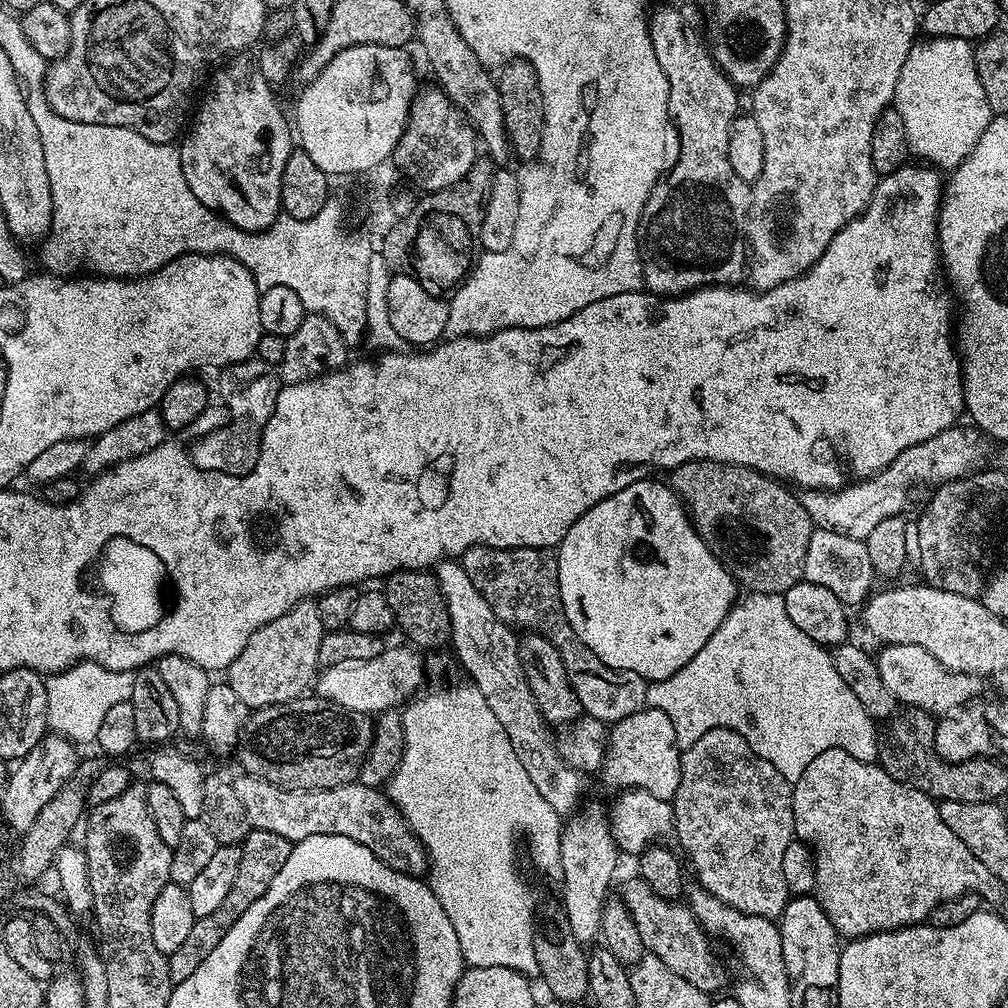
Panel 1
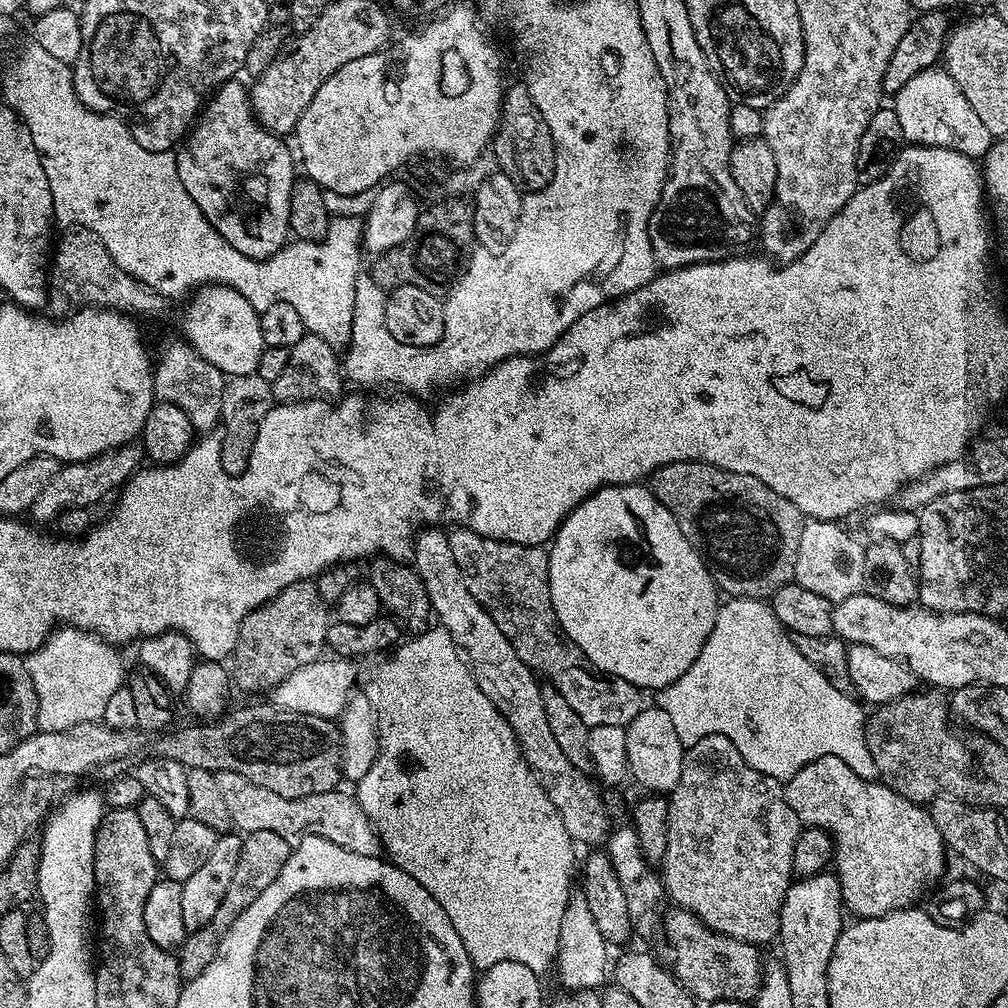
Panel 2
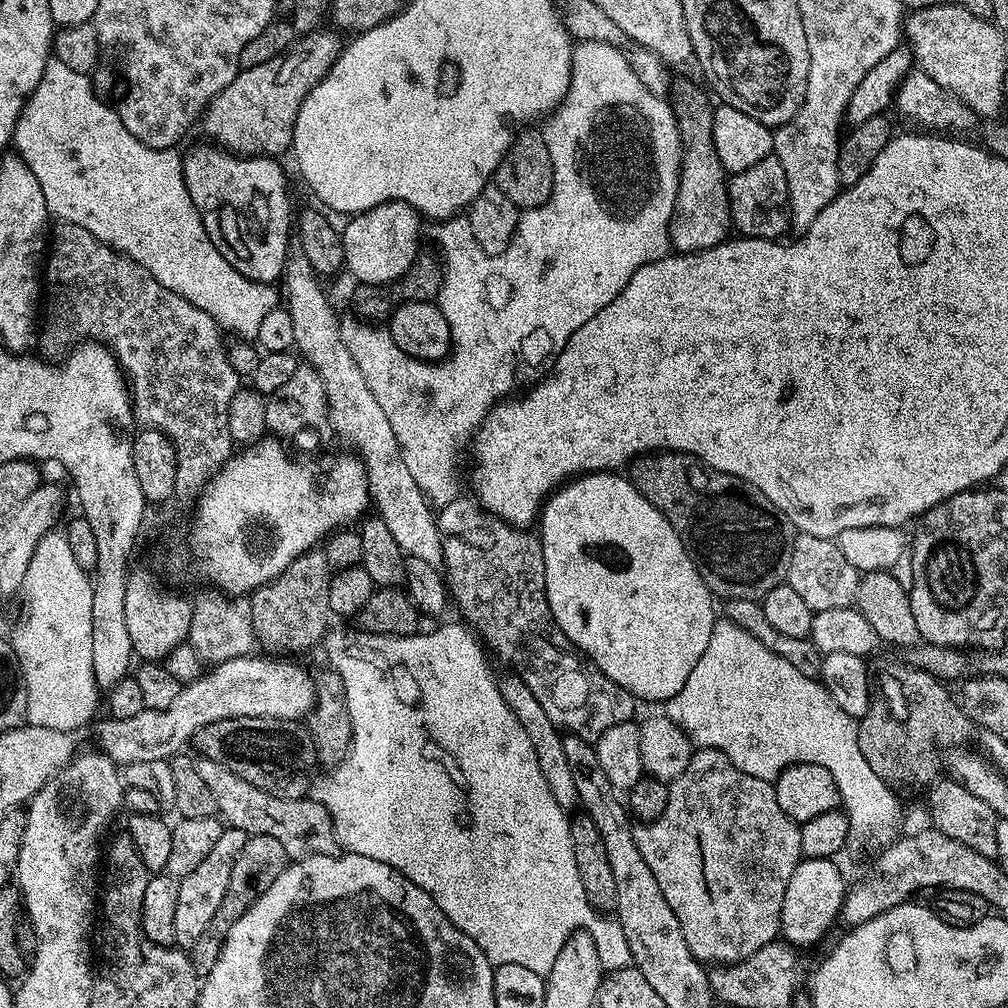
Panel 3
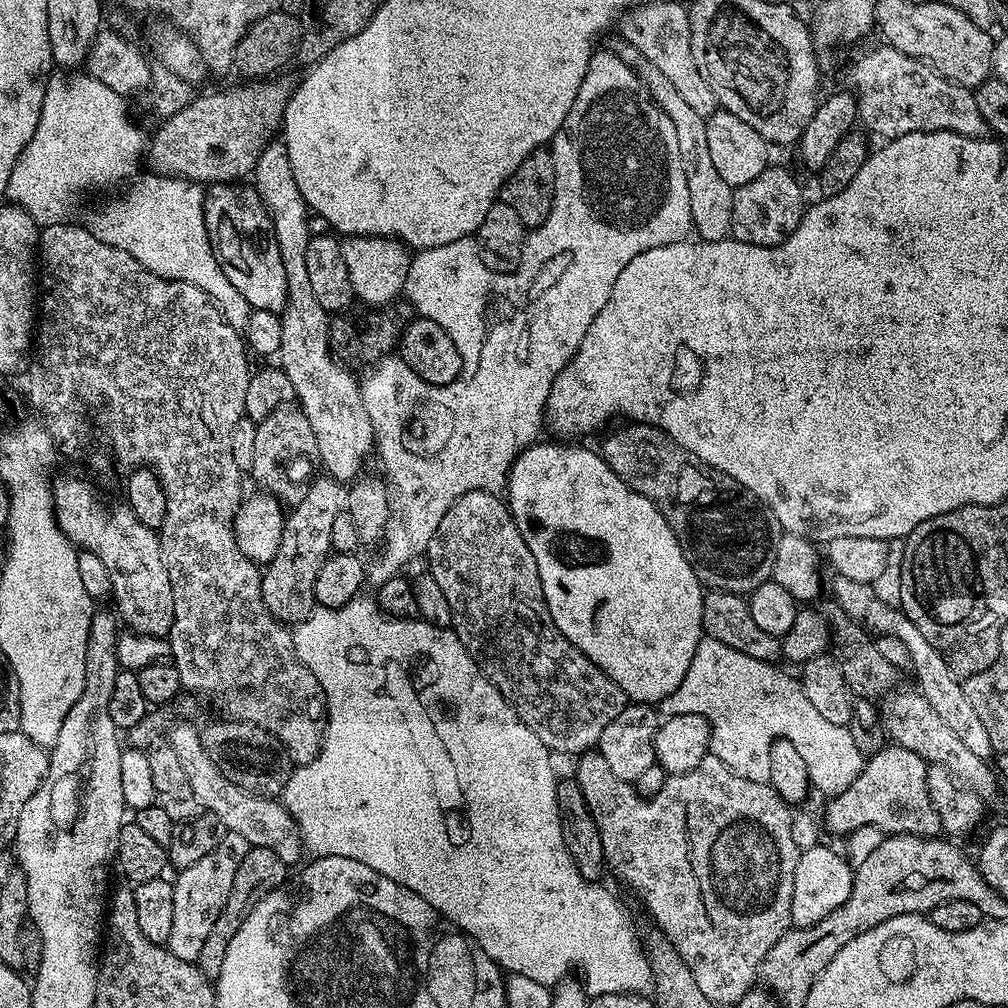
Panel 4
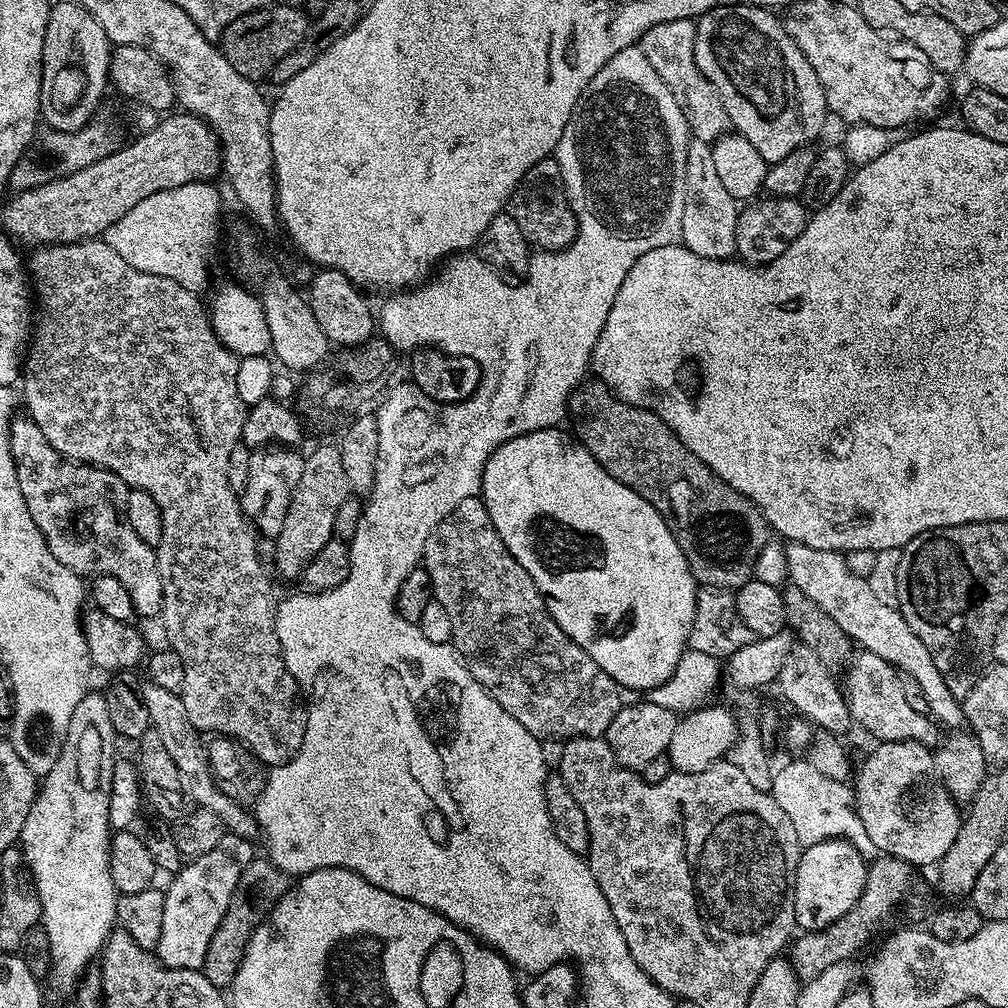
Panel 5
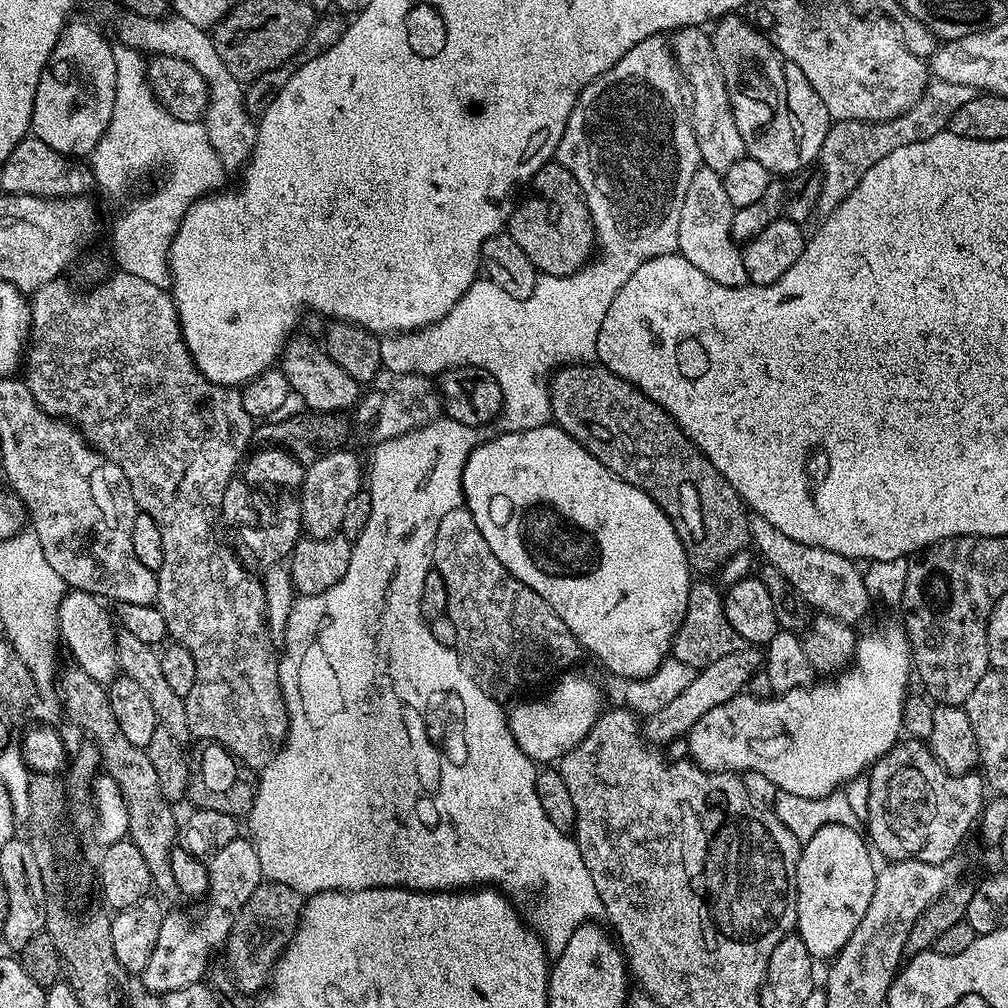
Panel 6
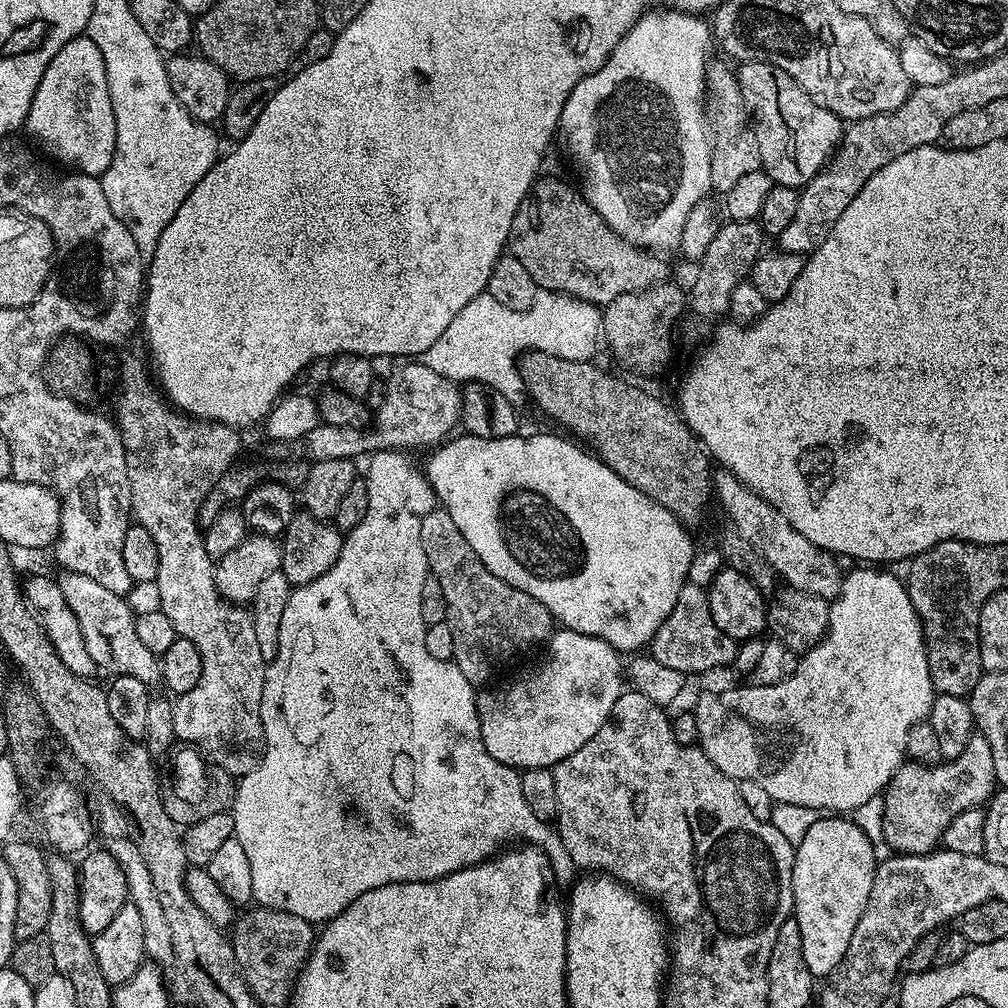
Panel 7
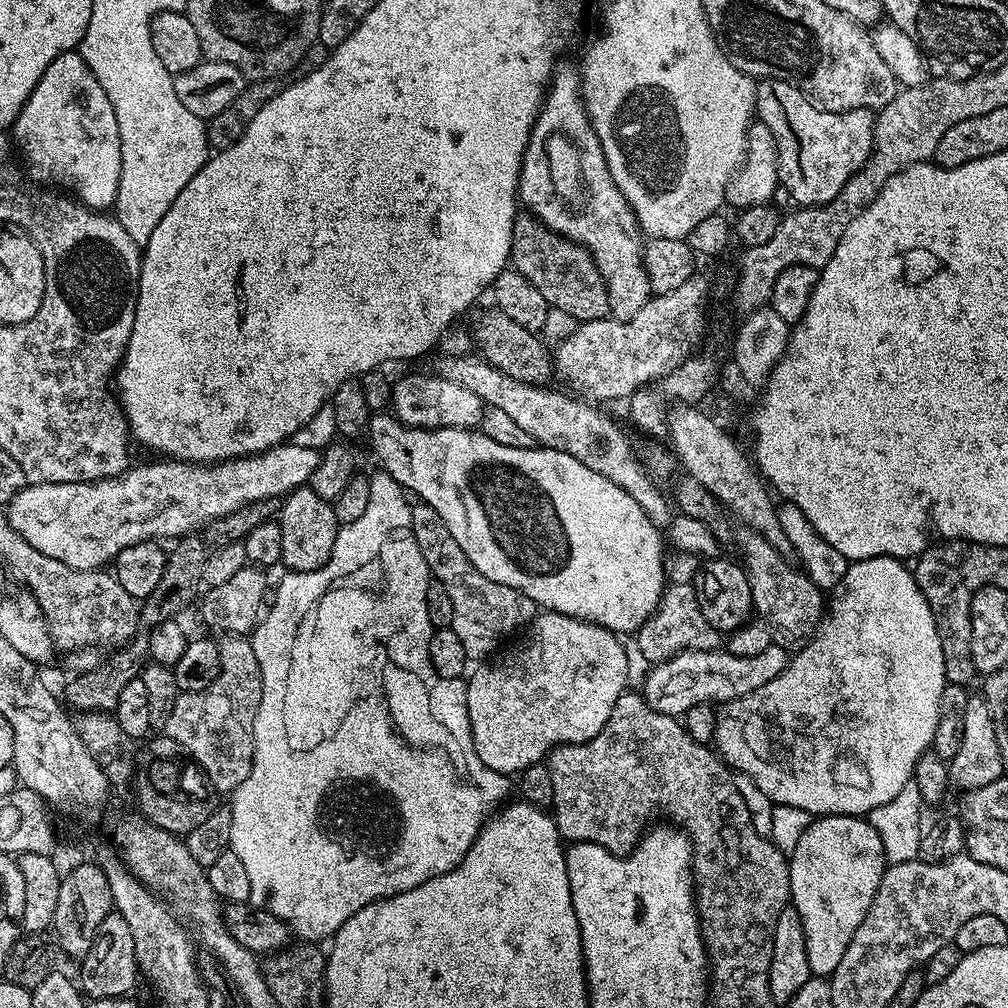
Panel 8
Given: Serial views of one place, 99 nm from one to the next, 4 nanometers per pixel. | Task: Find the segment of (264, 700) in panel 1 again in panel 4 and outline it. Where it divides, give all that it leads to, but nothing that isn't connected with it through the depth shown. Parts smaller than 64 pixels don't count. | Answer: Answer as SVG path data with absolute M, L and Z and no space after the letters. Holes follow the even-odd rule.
M327 475L320 477L308 488L308 493L296 504L296 509L287 515L278 554L263 569L262 598L274 619L288 626L295 626L312 615L317 607L314 590L318 570L333 551L331 527L336 515L346 504L346 488L341 481Z

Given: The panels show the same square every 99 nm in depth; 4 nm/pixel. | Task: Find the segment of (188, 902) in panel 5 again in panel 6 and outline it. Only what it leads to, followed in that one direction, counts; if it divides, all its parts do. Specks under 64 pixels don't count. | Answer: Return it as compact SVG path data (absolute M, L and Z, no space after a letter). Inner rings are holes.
M237 838L227 846L222 846L212 853L207 865L208 891L203 901L204 909L200 916L183 916L180 912L172 916L171 913L172 944L176 948L161 946L154 950L154 954L150 954L150 962L146 962L146 970L142 973L145 993L173 992L201 983L209 969L208 959L211 958L212 951L215 948L217 951L228 939L238 910L242 910L246 898L250 898L250 894L254 894L254 890L262 882L258 854L248 838Z

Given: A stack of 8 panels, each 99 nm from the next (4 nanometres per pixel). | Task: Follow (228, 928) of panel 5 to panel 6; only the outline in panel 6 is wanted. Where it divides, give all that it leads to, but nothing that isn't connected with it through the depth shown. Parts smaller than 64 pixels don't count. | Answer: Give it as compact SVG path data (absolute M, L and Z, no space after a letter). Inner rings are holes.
M261 882L254 894L246 898L242 910L238 910L228 939L222 945L222 952L228 955L226 968L237 990L245 994L256 994L267 985L277 958L284 953L284 947L296 932L301 907L302 897L299 892L271 882Z

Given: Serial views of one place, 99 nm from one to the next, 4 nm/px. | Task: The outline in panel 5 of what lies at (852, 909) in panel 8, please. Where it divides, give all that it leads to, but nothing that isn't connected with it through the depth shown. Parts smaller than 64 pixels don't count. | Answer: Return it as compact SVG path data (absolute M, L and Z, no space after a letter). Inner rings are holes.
M835 839L805 847L796 867L794 914L796 927L804 932L820 932L838 922L858 902L866 886L869 865L849 840Z

